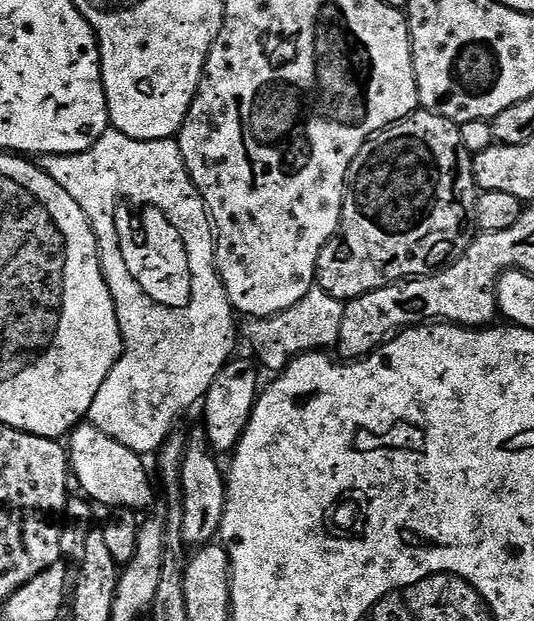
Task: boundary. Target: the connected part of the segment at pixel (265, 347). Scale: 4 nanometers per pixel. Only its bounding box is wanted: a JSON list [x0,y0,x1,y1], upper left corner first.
[239,285,345,373]

